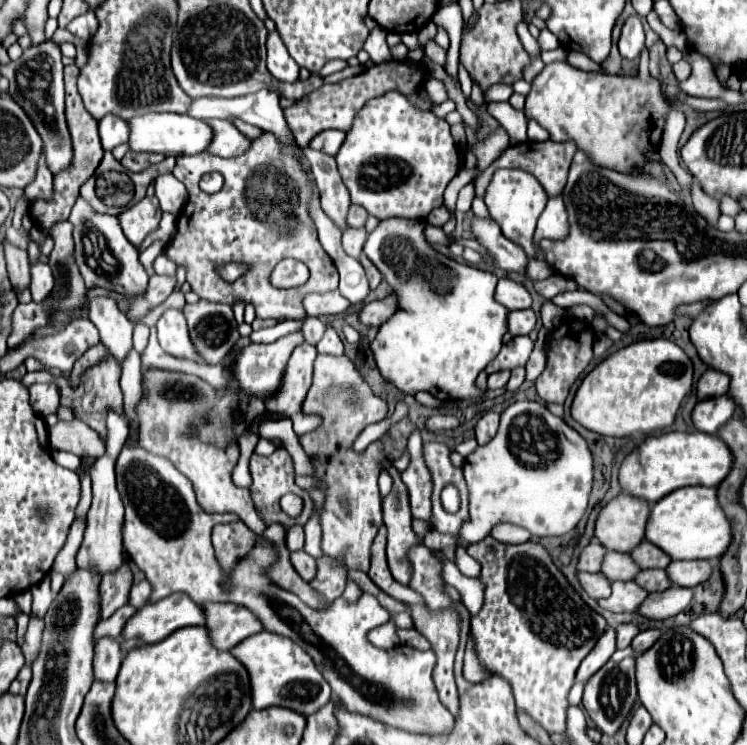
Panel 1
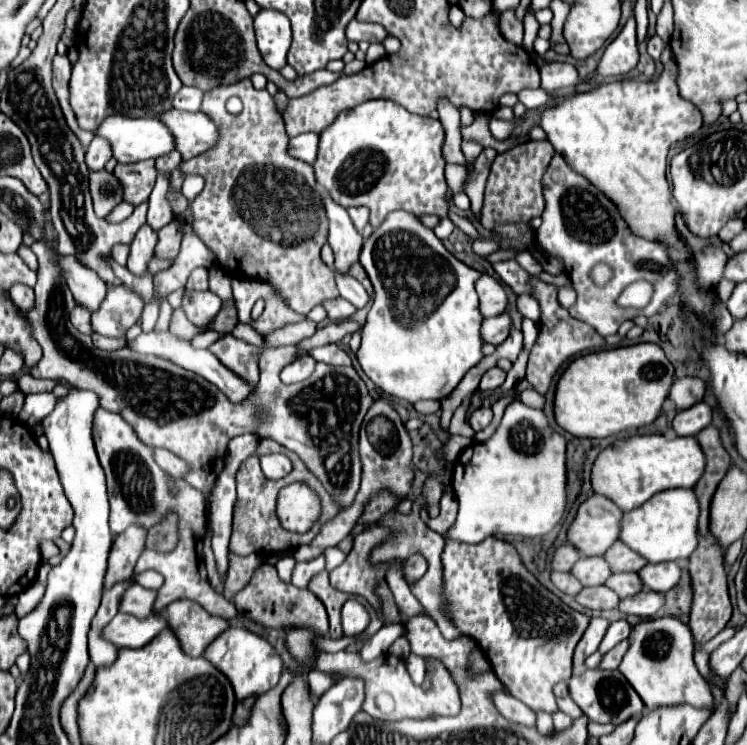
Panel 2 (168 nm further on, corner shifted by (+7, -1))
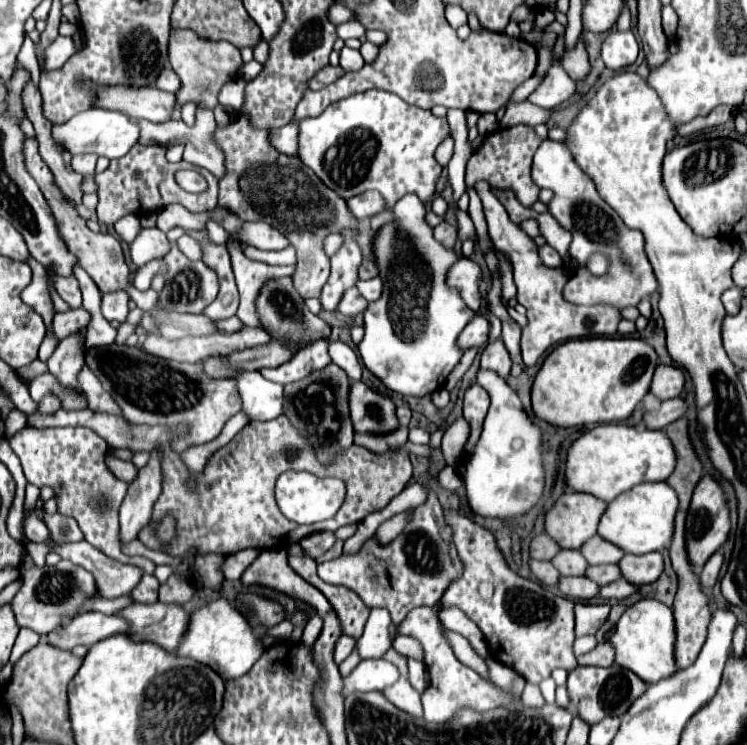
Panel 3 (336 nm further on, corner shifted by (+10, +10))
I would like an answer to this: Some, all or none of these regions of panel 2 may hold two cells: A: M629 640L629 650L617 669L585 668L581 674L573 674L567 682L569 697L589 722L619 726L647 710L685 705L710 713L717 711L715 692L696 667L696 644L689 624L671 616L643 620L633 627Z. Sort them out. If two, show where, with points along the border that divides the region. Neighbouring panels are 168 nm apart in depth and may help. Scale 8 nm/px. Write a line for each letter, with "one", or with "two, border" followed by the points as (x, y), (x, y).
A: two, border (617, 667), (642, 701), (645, 710)

